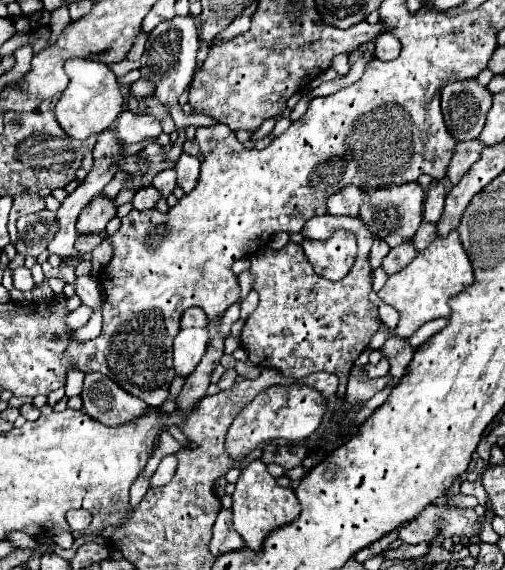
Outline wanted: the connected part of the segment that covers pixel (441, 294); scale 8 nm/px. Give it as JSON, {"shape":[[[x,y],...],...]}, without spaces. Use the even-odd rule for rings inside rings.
{"shape":[[[451,230],[447,236],[435,238],[425,250],[419,250],[415,260],[407,264],[403,270],[391,274],[385,282],[385,286],[379,290],[379,298],[385,304],[391,304],[399,310],[401,318],[397,324],[397,336],[407,338],[411,336],[419,326],[423,326],[429,320],[435,318],[449,318],[449,298],[457,296],[461,290],[473,284],[473,268],[471,262],[461,246],[459,232]]]}

